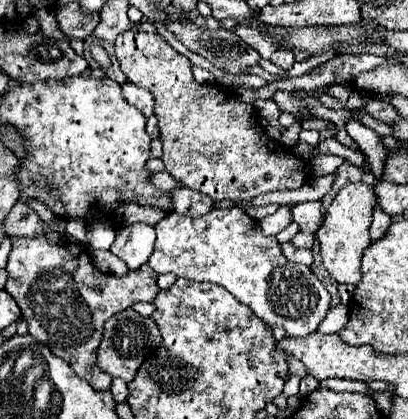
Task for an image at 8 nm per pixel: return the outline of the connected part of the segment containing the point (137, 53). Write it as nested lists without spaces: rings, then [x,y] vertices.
[[[127,30],[119,34],[115,40],[115,56],[127,80],[153,94],[155,100],[153,112],[159,118],[165,170],[183,186],[203,192],[211,196],[215,202],[221,200],[251,202],[253,198],[267,192],[297,190],[305,184],[305,178],[309,178],[311,168],[309,160],[305,162],[297,158],[293,152],[285,154],[279,142],[271,140],[263,132],[263,128],[259,126],[259,116],[251,104],[237,100],[231,90],[221,90],[217,84],[195,82],[191,74],[191,62],[183,54],[175,52],[159,34]]]

